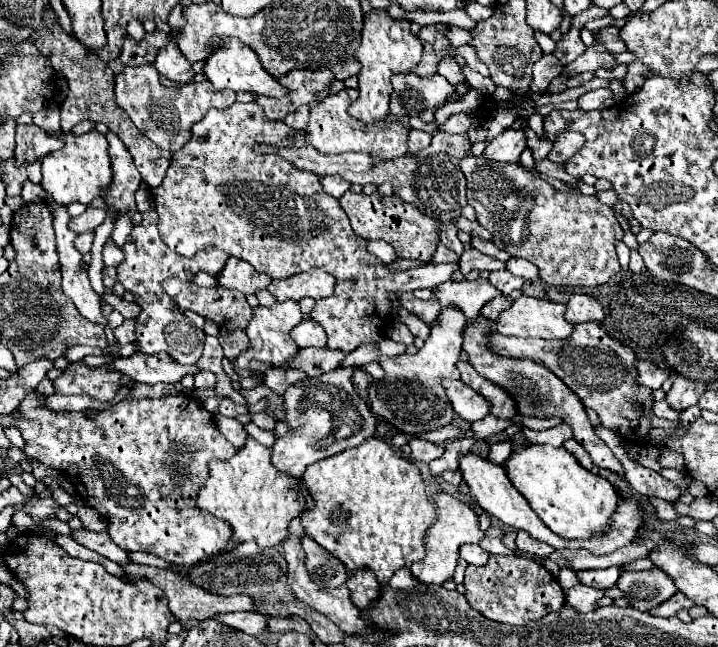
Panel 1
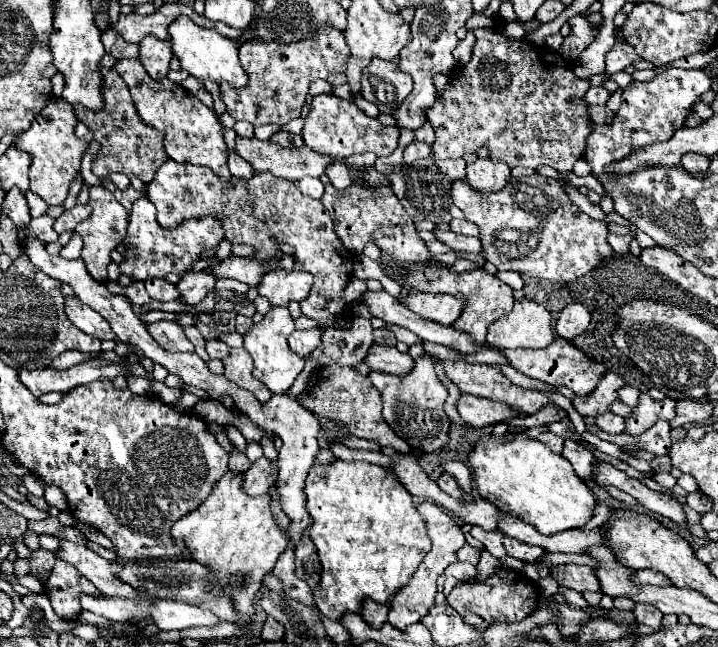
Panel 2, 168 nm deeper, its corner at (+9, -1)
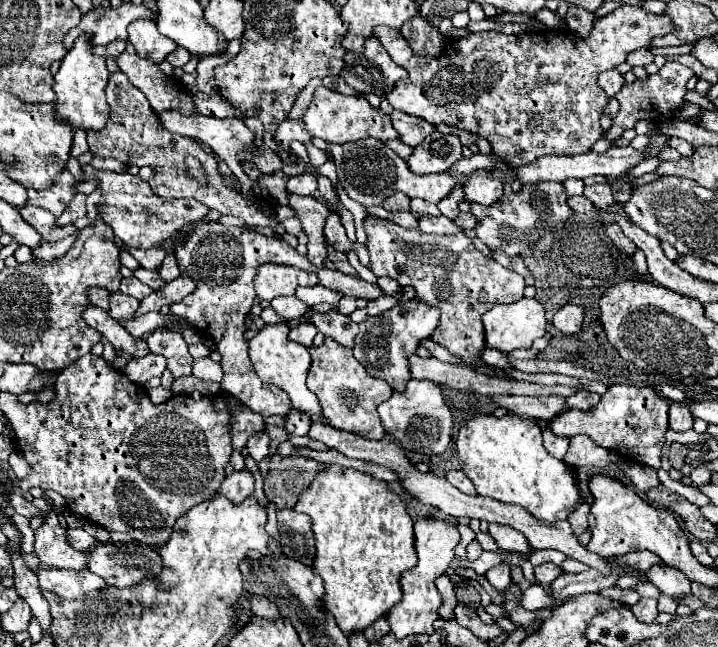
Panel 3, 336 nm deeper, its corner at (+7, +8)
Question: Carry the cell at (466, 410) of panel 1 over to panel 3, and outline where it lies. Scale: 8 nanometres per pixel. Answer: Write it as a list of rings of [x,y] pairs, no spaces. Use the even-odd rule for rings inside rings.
[[[492,396],[498,406],[504,406],[508,412],[514,412],[522,418],[532,420],[552,420],[566,412],[566,398],[564,396]]]

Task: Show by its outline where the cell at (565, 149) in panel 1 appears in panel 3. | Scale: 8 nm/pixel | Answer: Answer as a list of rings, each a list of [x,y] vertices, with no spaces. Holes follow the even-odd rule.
[[[620,6],[616,12],[594,20],[592,32],[582,40],[574,38],[572,32],[562,30],[512,36],[492,30],[448,40],[438,58],[422,56],[420,62],[418,54],[410,50],[408,40],[398,30],[376,26],[374,36],[388,50],[388,54],[392,54],[392,58],[408,70],[408,78],[396,82],[386,96],[394,110],[424,118],[434,124],[454,124],[460,130],[464,128],[466,132],[482,134],[490,140],[492,150],[502,154],[508,164],[522,166],[544,154],[574,156],[588,152],[604,134],[600,128],[600,116],[608,104],[608,96],[598,86],[598,74],[624,64],[630,52],[638,48],[650,48],[652,38],[662,38],[672,30],[676,30],[676,26],[672,26],[672,18],[668,18],[668,14],[650,14],[638,6]]]

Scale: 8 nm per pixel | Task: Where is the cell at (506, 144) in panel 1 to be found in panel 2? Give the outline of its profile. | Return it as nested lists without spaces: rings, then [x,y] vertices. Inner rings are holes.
[[[478,157],[474,163],[468,163],[466,167],[466,179],[478,191],[498,191],[506,185],[508,177],[510,167],[506,167],[506,163],[502,161],[494,163],[494,159],[490,157]]]

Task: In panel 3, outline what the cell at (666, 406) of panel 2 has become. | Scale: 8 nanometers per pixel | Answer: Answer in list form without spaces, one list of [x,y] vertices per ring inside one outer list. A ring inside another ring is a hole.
[[[614,384],[602,394],[602,400],[592,410],[568,410],[550,422],[550,430],[556,436],[572,438],[576,434],[590,436],[598,446],[620,454],[622,458],[644,464],[654,470],[662,468],[660,450],[666,444],[668,430],[668,402],[654,394],[652,388],[636,388],[626,384]]]

